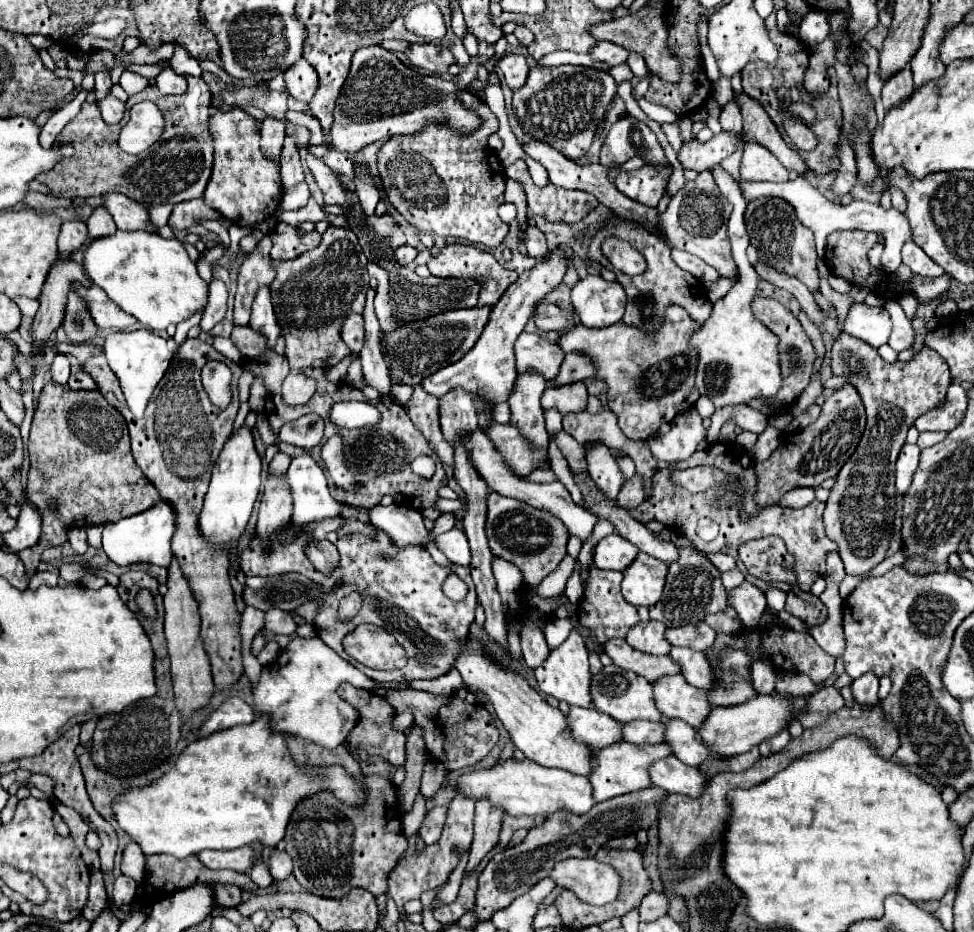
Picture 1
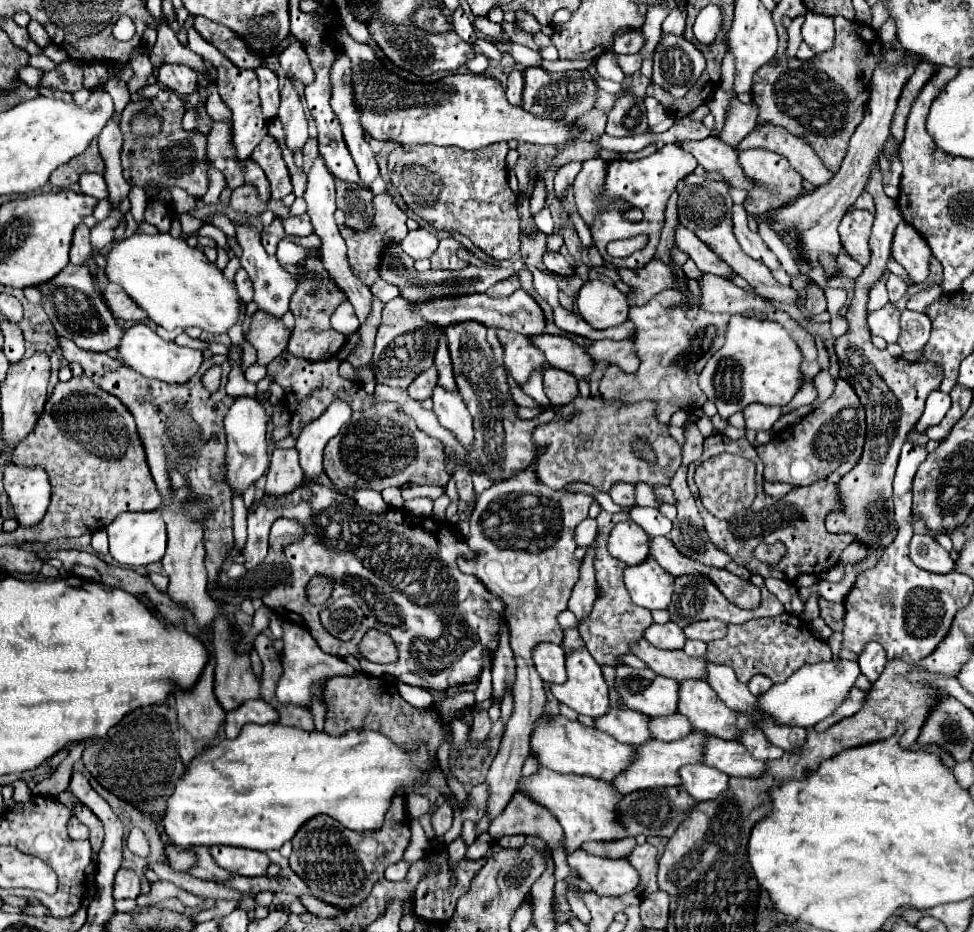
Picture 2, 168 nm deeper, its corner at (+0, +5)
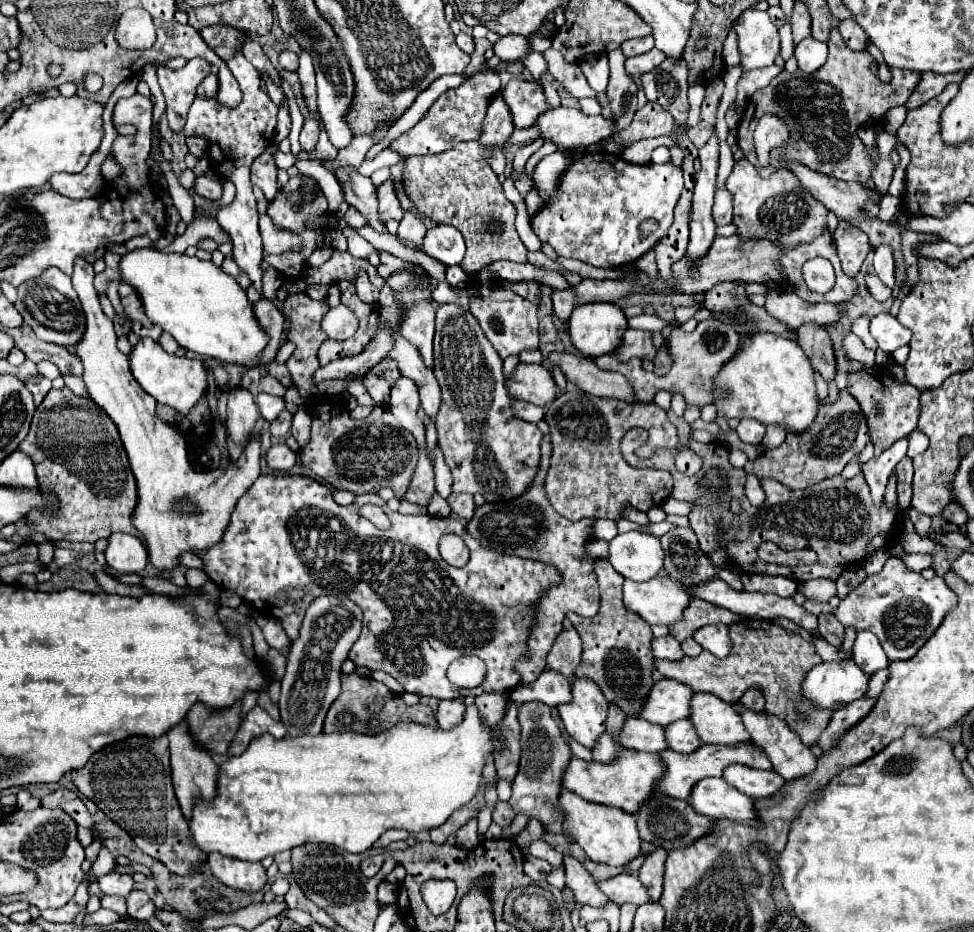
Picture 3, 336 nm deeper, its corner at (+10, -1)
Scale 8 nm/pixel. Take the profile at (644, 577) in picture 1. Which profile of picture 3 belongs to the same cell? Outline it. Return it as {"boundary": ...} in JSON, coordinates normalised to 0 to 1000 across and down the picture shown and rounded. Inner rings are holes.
{"boundary":[[[678,617],[661,626],[647,621],[641,623],[643,653],[657,660],[667,671],[690,671],[698,666],[708,645],[708,636],[694,628],[686,617]]]}

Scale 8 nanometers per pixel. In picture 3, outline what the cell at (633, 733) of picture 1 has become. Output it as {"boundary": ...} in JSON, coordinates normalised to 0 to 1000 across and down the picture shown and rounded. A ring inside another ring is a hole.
{"boundary":[[[698,771],[684,780],[684,795],[688,804],[696,808],[710,808],[721,799],[713,778],[706,771]]]}

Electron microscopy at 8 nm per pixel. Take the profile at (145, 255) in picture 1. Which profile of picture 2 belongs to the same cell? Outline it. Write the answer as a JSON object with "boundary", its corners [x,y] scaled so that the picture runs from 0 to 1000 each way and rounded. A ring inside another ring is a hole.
{"boundary":[[[140,250],[117,261],[109,274],[107,293],[111,302],[123,306],[160,349],[172,355],[203,349],[216,357],[232,357],[246,336],[240,304],[232,302],[228,291],[224,291],[205,267],[195,265],[189,256],[181,256],[175,250]]]}

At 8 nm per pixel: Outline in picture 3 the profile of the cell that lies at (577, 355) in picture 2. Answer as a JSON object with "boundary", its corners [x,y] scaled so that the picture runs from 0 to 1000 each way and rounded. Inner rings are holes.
{"boundary":[[[567,379],[563,385],[565,392],[573,392],[583,409],[587,409],[591,415],[595,415],[600,422],[632,428],[641,432],[653,432],[653,422],[649,413],[643,409],[639,400],[618,398],[612,394],[610,387],[585,381],[585,379]]]}

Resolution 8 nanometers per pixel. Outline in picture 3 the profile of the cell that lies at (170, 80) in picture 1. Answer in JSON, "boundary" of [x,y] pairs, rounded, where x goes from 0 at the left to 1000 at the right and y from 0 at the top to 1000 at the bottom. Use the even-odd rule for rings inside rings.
{"boundary":[[[197,63],[187,74],[162,72],[162,89],[170,104],[172,134],[179,143],[185,143],[191,134],[193,117],[201,104],[201,93],[216,78],[216,68],[209,63]]]}

